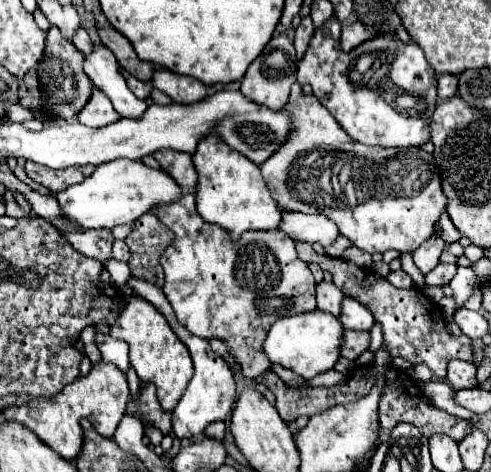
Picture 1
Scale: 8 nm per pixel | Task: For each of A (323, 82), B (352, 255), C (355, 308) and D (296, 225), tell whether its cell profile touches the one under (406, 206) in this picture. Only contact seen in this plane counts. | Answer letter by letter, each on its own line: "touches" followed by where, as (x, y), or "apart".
A: touches (351, 135)
B: touches (362, 249)
C: apart
D: touches (315, 214)

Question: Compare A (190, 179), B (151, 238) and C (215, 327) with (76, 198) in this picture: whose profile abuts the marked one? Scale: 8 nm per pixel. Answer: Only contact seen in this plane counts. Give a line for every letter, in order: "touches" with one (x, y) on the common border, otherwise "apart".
A: touches (172, 178)
B: touches (144, 213)
C: touches (169, 203)

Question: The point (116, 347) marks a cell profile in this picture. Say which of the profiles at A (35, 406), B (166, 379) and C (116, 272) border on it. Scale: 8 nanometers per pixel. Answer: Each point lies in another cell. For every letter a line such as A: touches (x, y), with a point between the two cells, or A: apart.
A: touches (114, 365)
B: touches (127, 346)
C: apart

